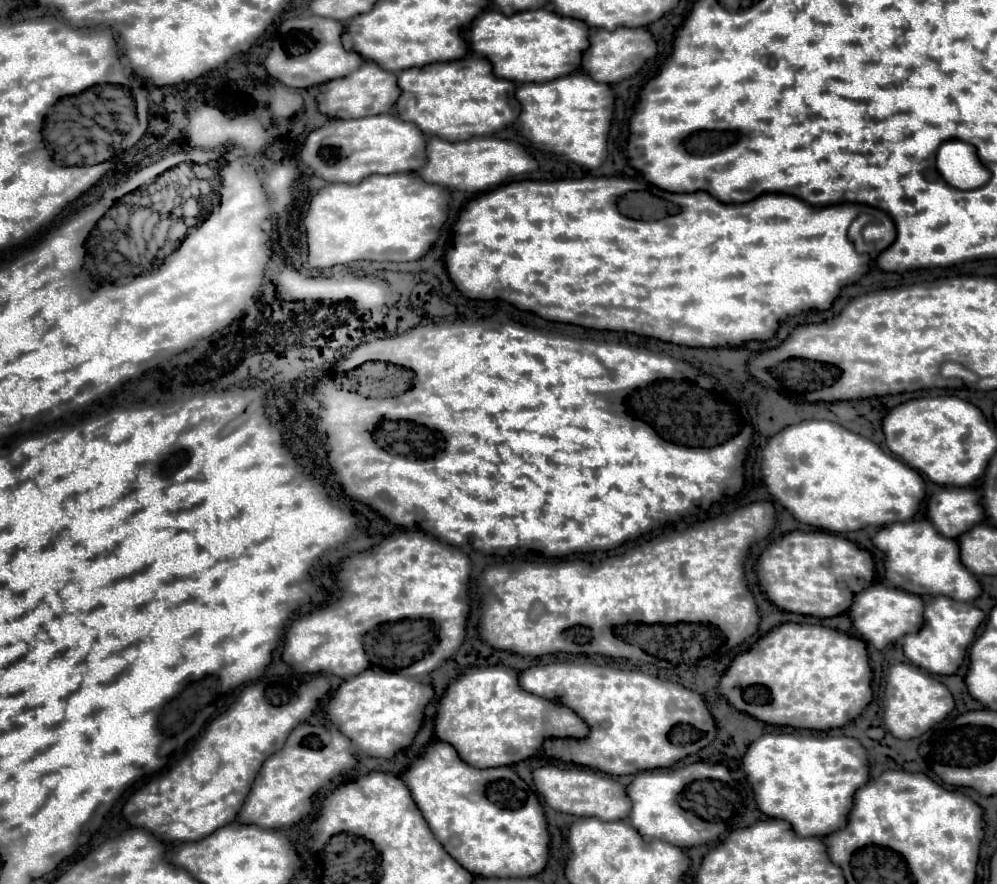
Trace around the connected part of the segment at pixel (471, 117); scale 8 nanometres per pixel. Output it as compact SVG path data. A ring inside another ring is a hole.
M478 56L402 70L398 74L398 86L402 94L394 102L392 112L400 120L416 124L426 136L440 136L444 140L494 134L502 126L514 124L520 112L514 98L514 82L496 78L490 62Z

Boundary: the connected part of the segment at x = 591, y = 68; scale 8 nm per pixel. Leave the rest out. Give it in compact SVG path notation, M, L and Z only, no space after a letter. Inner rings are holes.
M618 28L618 30L592 30L590 32L590 46L584 50L582 56L582 70L584 74L592 76L596 82L612 84L620 82L624 78L634 76L646 58L652 58L656 54L656 42L652 40L650 32L646 28Z

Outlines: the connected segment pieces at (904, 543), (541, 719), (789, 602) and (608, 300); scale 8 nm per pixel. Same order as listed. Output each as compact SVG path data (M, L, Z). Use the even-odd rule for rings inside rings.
M908 520L884 526L872 538L874 546L884 554L886 578L906 592L918 596L948 596L952 600L974 600L980 596L978 580L960 564L960 548L956 540L936 532L930 520Z
M482 666L468 668L456 680L452 680L436 704L436 720L434 720L434 736L442 742L448 742L456 748L462 762L474 768L496 768L496 766L512 766L520 760L534 756L546 738L584 738L588 734L586 724L566 706L554 704L546 698L524 692L518 684L518 672L506 666Z
M788 532L762 550L754 566L762 594L780 610L830 618L848 610L852 596L872 584L872 556L830 532Z
M604 176L604 178L580 178L559 180L518 180L506 186L498 186L490 192L484 192L472 198L464 210L458 214L452 230L454 242L446 250L446 270L452 284L464 298L470 300L504 300L520 310L528 310L538 314L540 318L552 322L568 322L582 328L594 330L614 330L614 332L632 332L638 336L658 338L662 342L692 346L692 348L714 348L714 346L736 346L748 340L768 340L776 334L778 322L804 312L808 308L826 310L832 306L842 286L856 282L862 274L866 274L868 266L874 260L874 254L858 254L854 250L852 240L848 238L848 228L858 218L860 208L864 214L874 214L874 228L868 228L864 234L874 238L874 244L888 246L896 238L894 222L888 214L860 204L838 204L828 208L812 208L802 200L786 194L764 194L746 204L722 204L712 198L708 192L692 192L692 194L672 194L658 190L642 180Z

